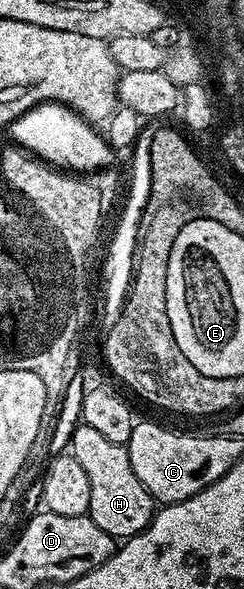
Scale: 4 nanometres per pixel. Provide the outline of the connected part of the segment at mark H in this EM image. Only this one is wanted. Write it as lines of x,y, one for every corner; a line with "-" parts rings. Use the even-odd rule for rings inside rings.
79,424
72,433
69,452
77,464
89,476
89,508
87,514
109,536
116,540
126,540
137,536
153,520
157,503
151,493
137,480
137,472
133,472
133,460
129,460
126,446
113,444
101,436
94,428

